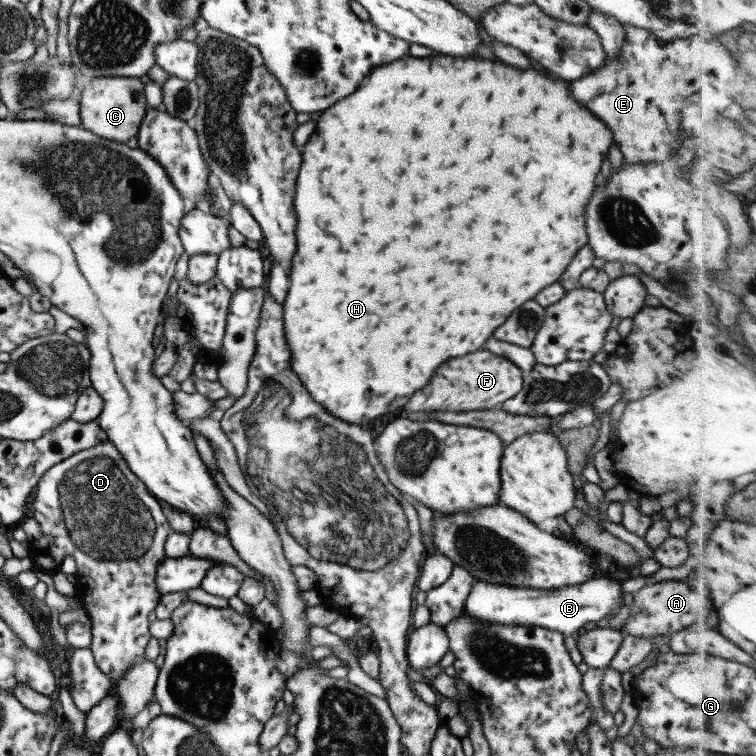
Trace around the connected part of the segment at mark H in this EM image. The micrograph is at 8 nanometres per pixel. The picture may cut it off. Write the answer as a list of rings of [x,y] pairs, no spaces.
[[[432,53],[427,58],[413,58],[411,55],[399,58],[390,64],[385,64],[381,67],[375,68],[366,79],[361,82],[357,90],[353,94],[337,100],[333,106],[329,106],[327,110],[321,112],[319,120],[315,122],[315,130],[309,136],[309,140],[305,141],[301,150],[301,164],[295,181],[295,194],[293,195],[293,208],[295,208],[295,254],[291,258],[290,267],[288,270],[288,287],[285,293],[285,299],[282,303],[282,316],[283,316],[283,338],[287,342],[287,348],[291,352],[289,357],[289,366],[293,370],[293,374],[299,378],[299,382],[303,384],[303,388],[307,394],[321,404],[323,408],[333,416],[333,418],[343,420],[347,424],[355,424],[362,426],[367,424],[375,418],[381,418],[389,412],[401,408],[411,396],[413,392],[417,392],[419,388],[423,388],[429,378],[433,376],[435,368],[443,362],[447,362],[449,358],[455,356],[463,356],[469,352],[475,352],[483,346],[485,338],[489,338],[489,334],[493,332],[493,328],[501,326],[505,322],[505,316],[509,316],[517,306],[521,306],[523,302],[531,300],[541,288],[553,284],[561,276],[561,273],[567,264],[573,258],[573,255],[583,245],[587,244],[587,235],[585,224],[583,224],[583,208],[591,197],[591,190],[597,184],[595,176],[600,172],[600,165],[602,158],[607,158],[607,150],[610,144],[613,144],[611,131],[603,124],[597,117],[589,113],[585,107],[581,107],[568,92],[570,82],[565,80],[549,80],[541,74],[537,74],[535,70],[515,70],[511,66],[505,64],[495,64],[489,60],[465,60],[465,58],[449,58],[449,56],[439,55]]]

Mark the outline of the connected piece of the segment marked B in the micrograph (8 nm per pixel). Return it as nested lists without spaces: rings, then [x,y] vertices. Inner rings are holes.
[[[605,575],[595,577],[584,584],[541,591],[529,588],[505,587],[477,580],[468,593],[462,612],[477,622],[495,622],[501,626],[537,626],[568,635],[579,633],[587,622],[595,622],[603,617],[610,618],[612,611],[621,607],[620,583]]]

